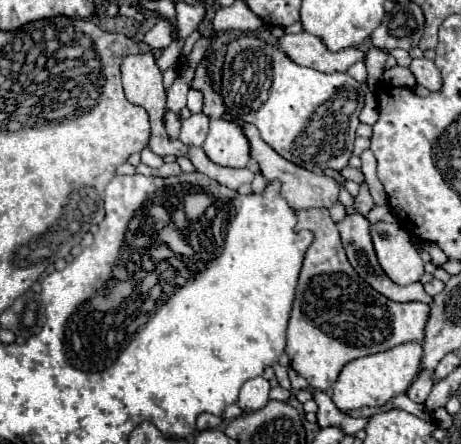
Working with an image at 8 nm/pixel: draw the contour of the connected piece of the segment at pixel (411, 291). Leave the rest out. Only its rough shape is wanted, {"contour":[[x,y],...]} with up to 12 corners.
{"contour":[[350,214],[336,224],[350,264],[394,302],[432,302],[420,282],[394,284],[376,260],[370,222]]}

